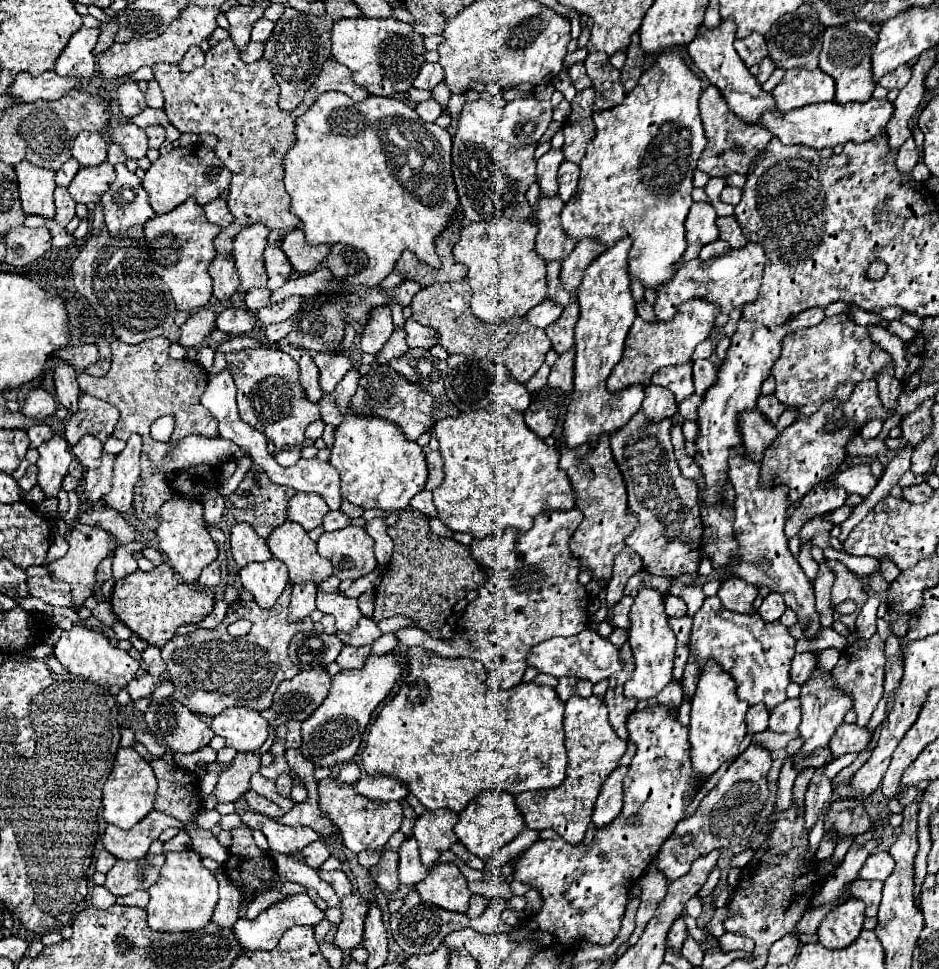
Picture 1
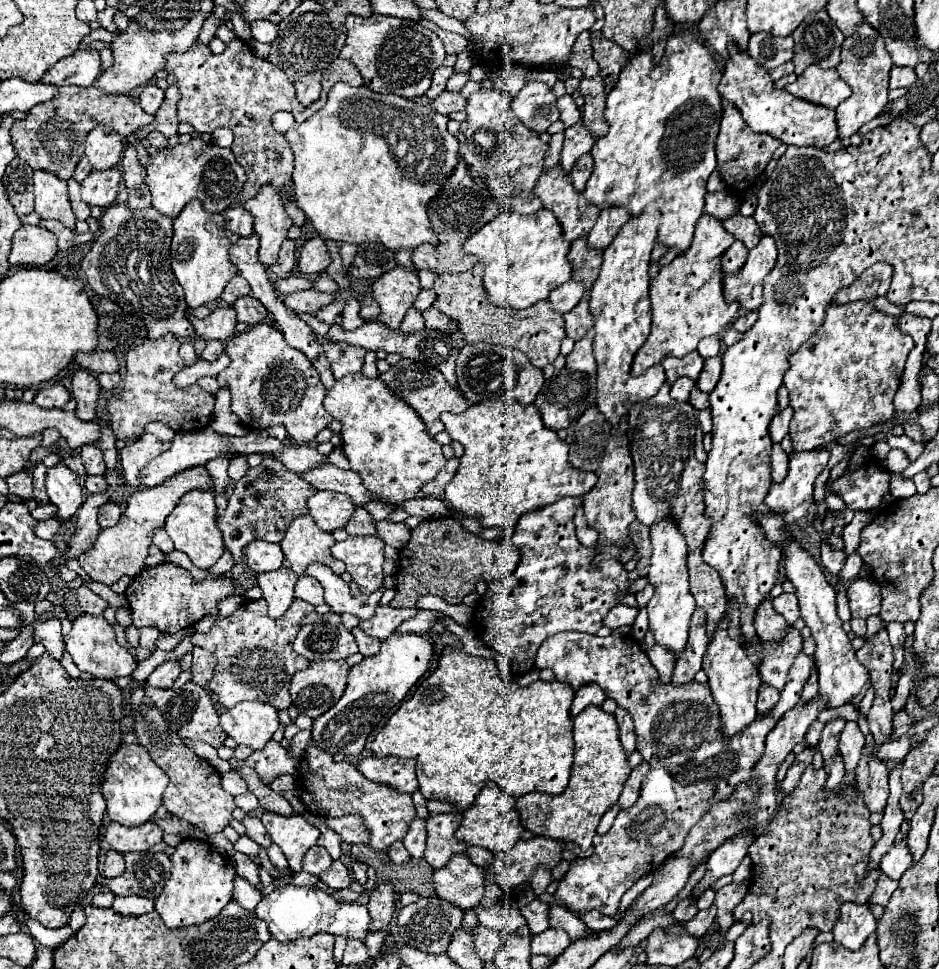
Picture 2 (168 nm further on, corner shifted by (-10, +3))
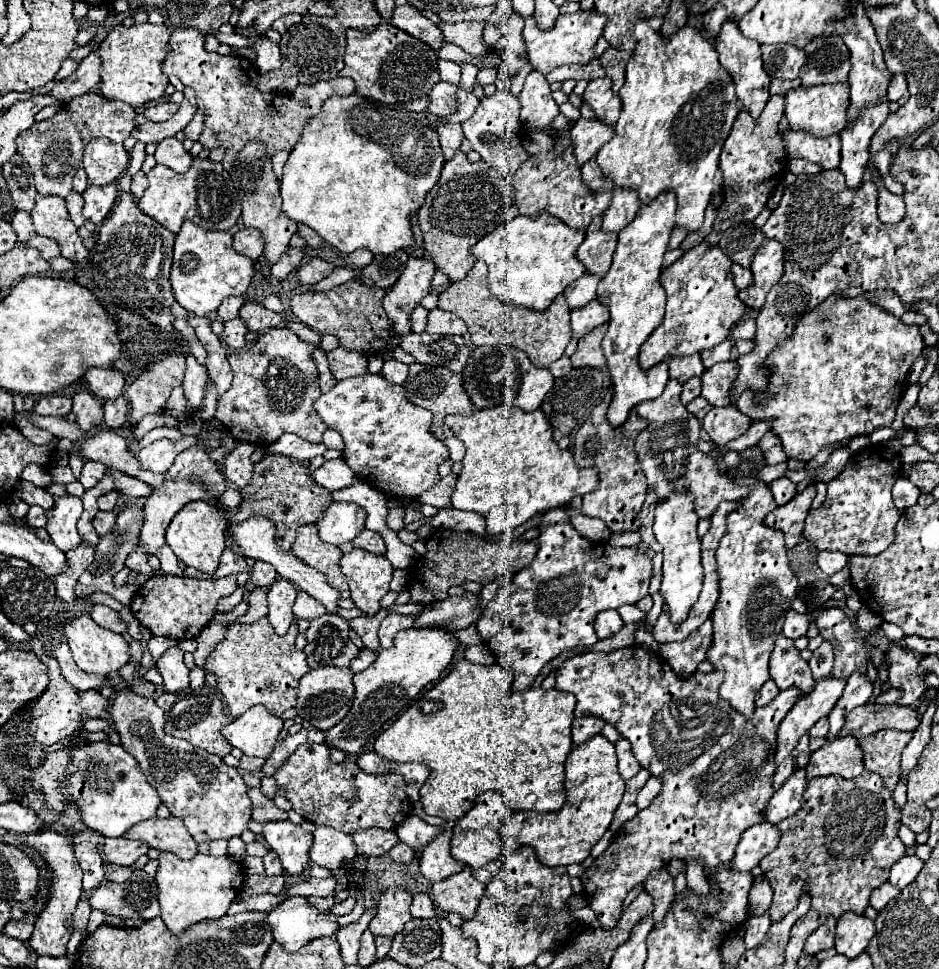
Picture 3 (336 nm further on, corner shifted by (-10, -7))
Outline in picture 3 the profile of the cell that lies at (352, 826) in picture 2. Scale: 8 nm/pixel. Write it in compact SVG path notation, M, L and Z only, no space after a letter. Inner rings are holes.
M380 828L360 830L360 832L352 834L352 838L358 846L358 854L364 854L364 856L382 856L400 842L396 838L396 832L380 830Z

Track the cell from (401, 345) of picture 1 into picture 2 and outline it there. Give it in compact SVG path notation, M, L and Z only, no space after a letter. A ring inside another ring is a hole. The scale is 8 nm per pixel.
M410 308L410 310L406 312L402 324L400 324L400 330L402 330L404 334L408 334L408 332L418 332L418 330L422 330L422 328L424 328L424 318L422 318L422 314L420 314L418 310Z

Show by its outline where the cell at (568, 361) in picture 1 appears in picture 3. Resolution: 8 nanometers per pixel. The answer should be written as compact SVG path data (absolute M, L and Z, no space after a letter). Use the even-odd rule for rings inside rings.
M602 324L578 342L578 350L570 356L574 368L582 368L582 366L602 368L606 364L606 358L602 354L602 346L600 346L606 330L608 330L608 324Z

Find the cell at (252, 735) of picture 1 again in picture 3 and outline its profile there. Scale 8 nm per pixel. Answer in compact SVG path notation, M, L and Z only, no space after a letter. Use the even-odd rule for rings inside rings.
M258 704L244 712L240 718L232 720L222 728L222 736L234 746L240 748L246 756L268 758L278 742L282 730L282 718L270 714L266 706Z

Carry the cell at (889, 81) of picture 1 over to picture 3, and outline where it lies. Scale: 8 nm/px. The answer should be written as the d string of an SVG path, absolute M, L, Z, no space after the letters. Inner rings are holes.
M894 74L890 88L888 88L888 100L900 100L906 94L908 86L906 86L906 78L904 74Z

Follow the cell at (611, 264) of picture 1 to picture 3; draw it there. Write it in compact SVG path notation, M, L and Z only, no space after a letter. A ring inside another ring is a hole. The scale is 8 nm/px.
M670 190L648 202L648 206L640 206L636 218L624 230L620 230L614 262L598 286L598 300L610 308L610 328L604 336L602 348L614 382L614 398L608 408L608 422L612 426L624 424L636 404L654 400L668 382L668 366L660 362L652 366L652 370L642 370L638 364L638 352L664 318L666 292L660 284L660 272L664 252L668 250L670 232L676 226L674 218L676 196L672 196Z

